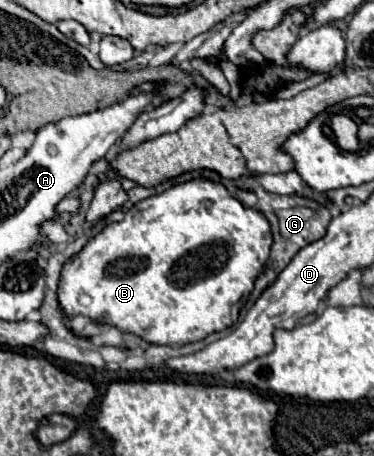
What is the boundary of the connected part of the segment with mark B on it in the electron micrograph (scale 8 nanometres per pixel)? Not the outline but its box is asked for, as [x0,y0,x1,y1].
[58,178,272,346]

